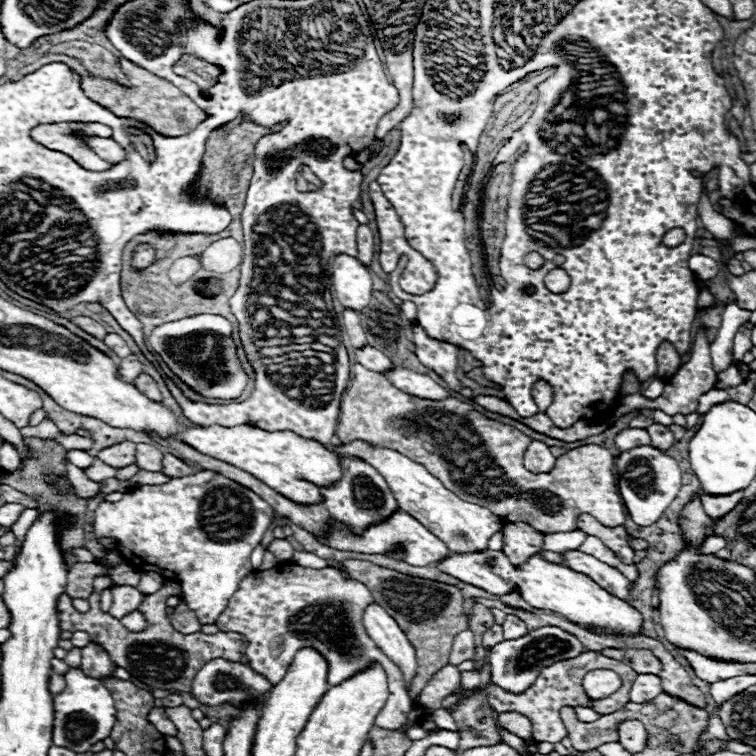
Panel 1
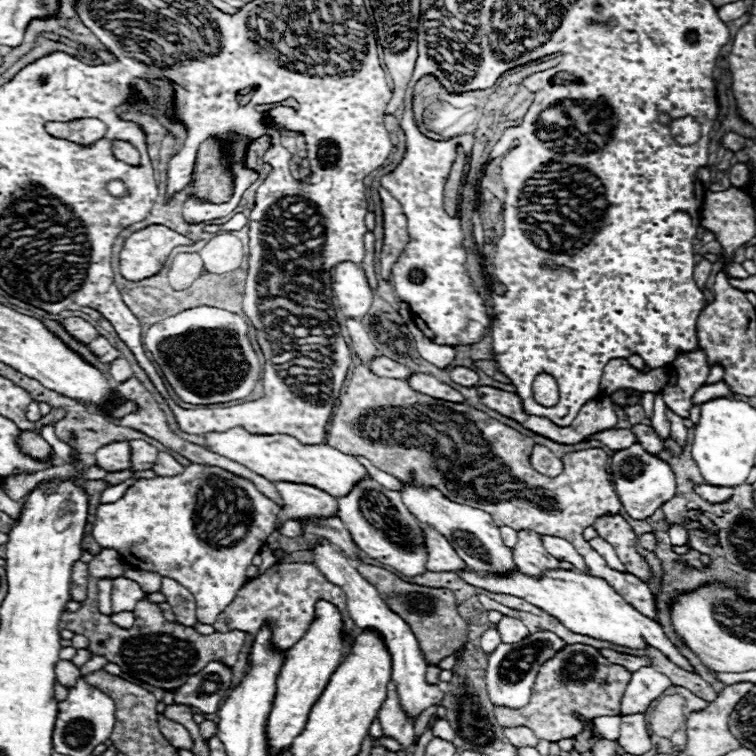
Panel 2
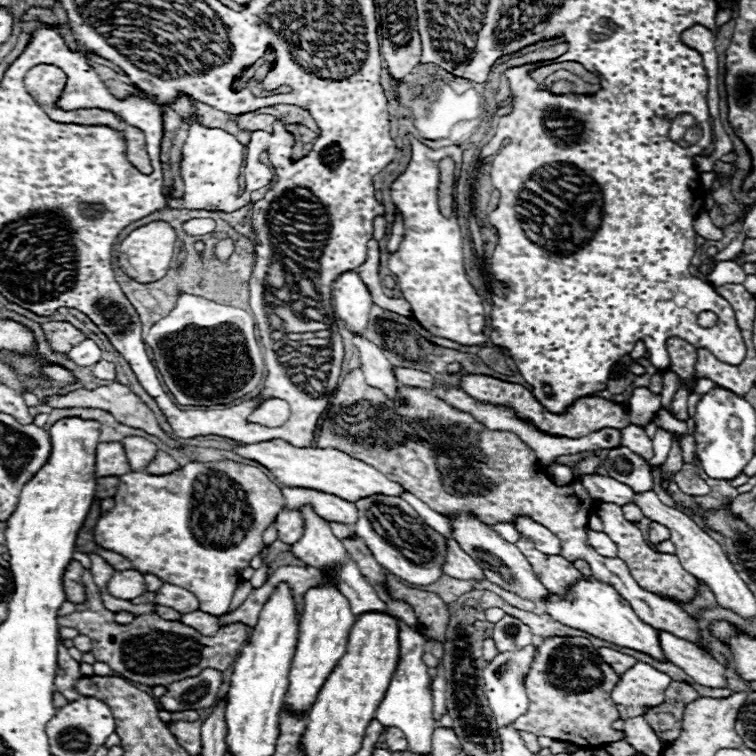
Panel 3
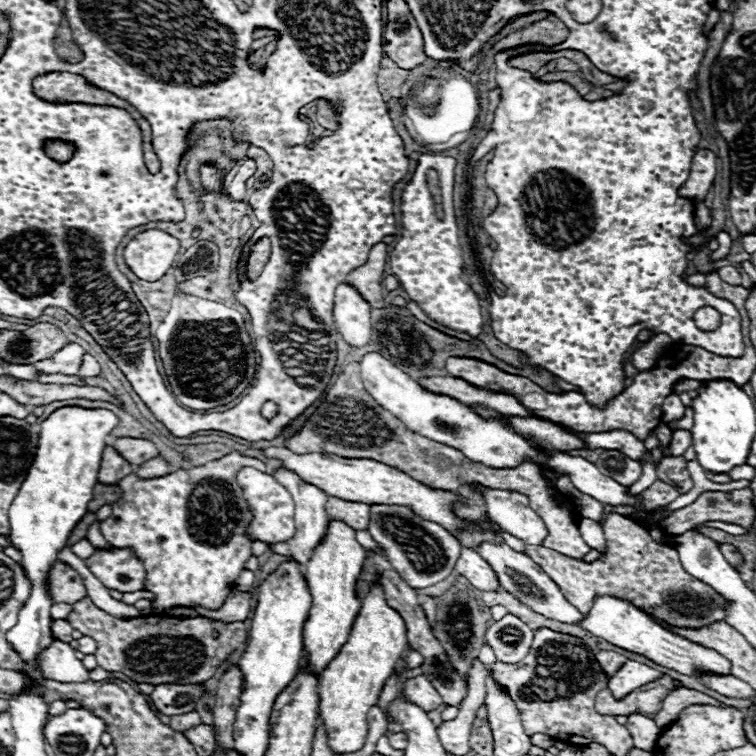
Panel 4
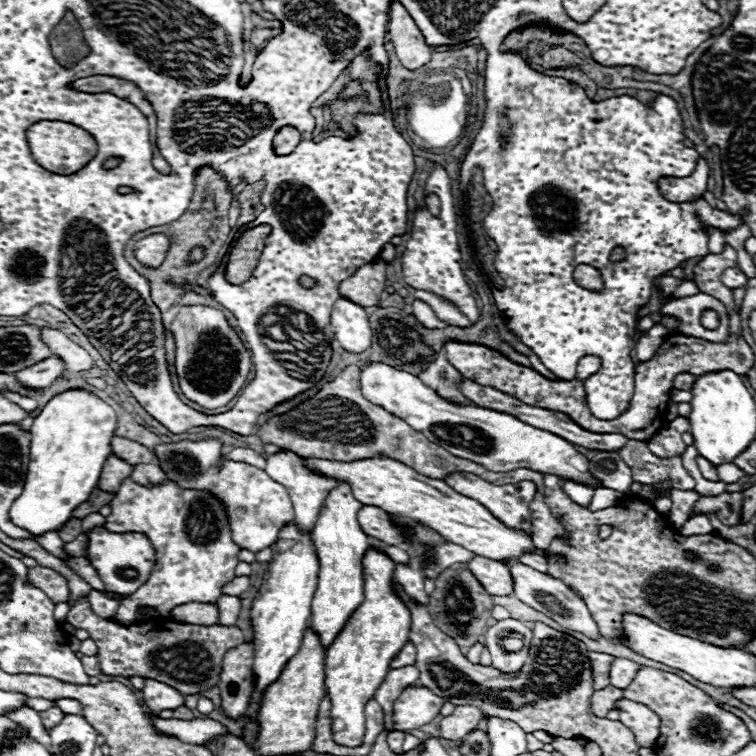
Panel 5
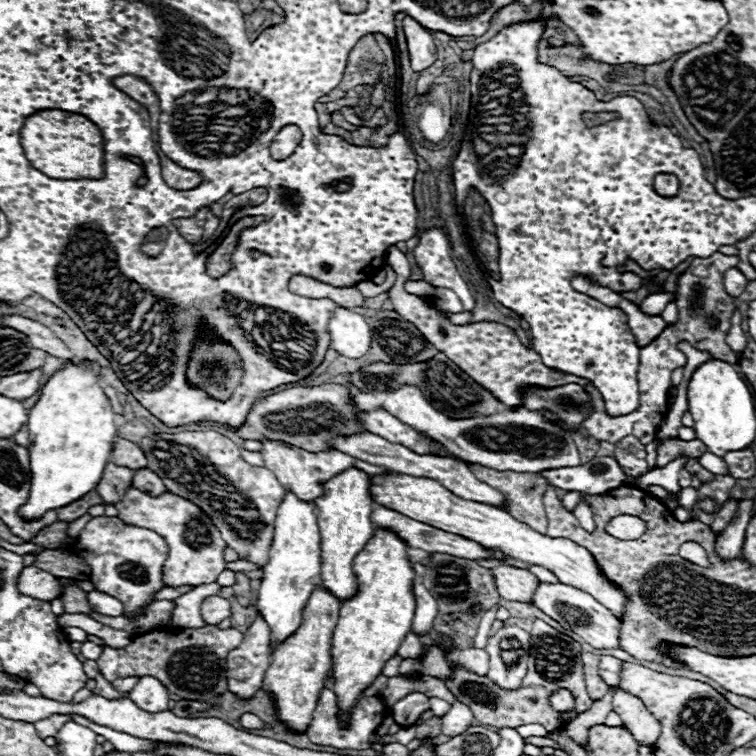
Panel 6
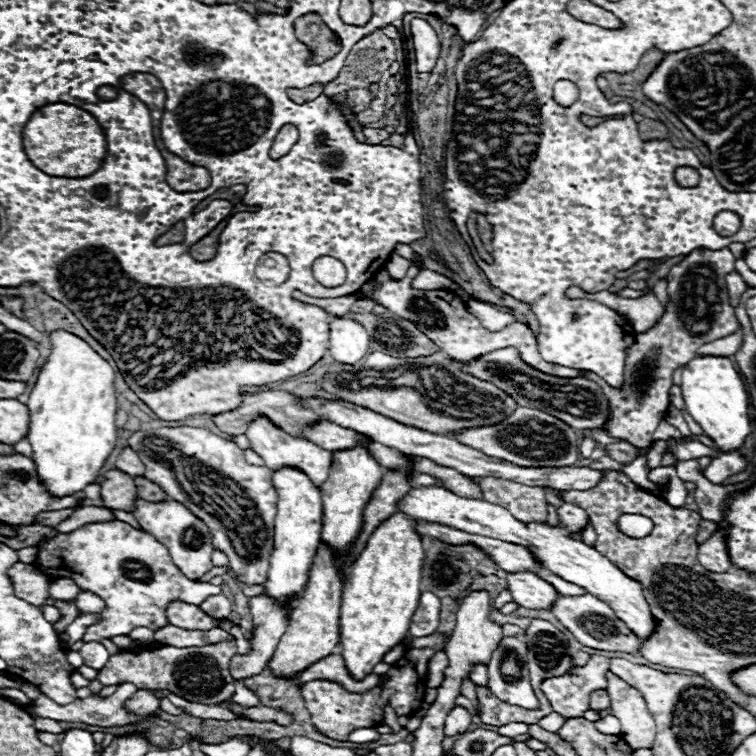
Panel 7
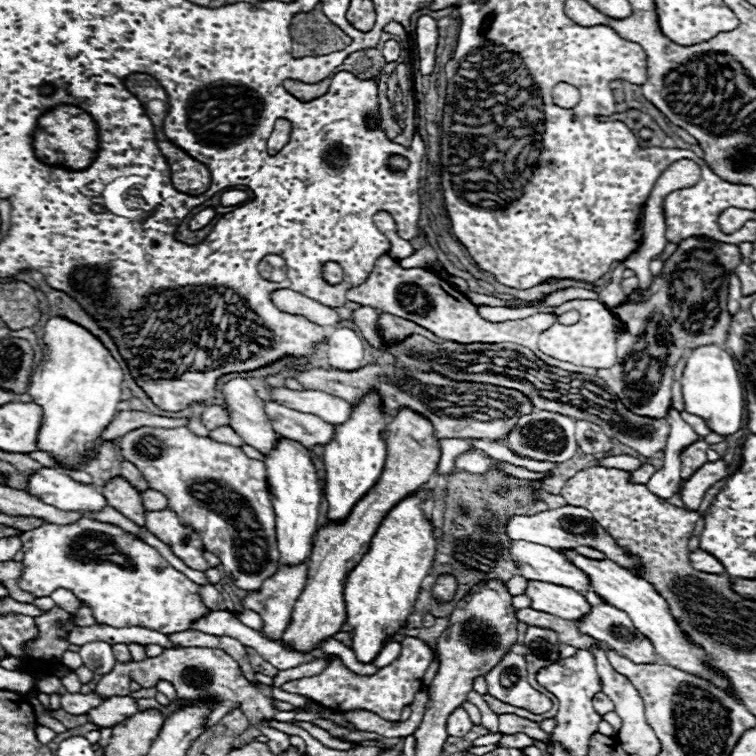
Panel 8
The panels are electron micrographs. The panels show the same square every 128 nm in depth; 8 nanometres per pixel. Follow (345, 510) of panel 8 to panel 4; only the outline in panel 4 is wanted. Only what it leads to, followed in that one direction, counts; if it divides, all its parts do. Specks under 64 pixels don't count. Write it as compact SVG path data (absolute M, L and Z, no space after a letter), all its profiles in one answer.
M330 520L326 536L316 546L316 552L312 552L312 560L304 564L308 590L312 594L312 610L308 614L308 620L304 622L304 650L316 676L322 674L328 662L348 640L352 622L356 620L362 604L362 598L356 596L356 582L360 580L366 558L368 550L358 544L356 530L342 520Z

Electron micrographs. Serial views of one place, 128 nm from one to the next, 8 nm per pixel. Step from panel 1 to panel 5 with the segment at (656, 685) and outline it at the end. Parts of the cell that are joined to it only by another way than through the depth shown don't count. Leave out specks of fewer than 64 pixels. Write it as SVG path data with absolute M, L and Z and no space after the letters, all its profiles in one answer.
M614 658L612 666L610 666L610 684L616 686L616 688L622 688L628 686L636 674L640 666L632 660L626 660L626 658Z

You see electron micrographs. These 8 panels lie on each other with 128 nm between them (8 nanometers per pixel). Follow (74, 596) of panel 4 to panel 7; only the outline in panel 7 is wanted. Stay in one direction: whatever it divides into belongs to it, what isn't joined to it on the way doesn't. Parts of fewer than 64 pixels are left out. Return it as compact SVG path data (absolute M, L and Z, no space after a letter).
M18 562L16 566L12 566L12 570L8 570L8 576L14 586L14 594L20 600L26 600L32 606L42 606L48 598L50 584L46 576L40 574L40 570L36 570L34 564Z

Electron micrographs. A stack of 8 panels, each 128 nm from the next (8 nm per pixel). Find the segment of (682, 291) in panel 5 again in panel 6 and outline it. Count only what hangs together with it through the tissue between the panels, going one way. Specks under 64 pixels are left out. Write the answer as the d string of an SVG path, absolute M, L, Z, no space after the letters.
M648 294L642 302L640 308L644 314L662 314L664 306L674 300L674 294Z

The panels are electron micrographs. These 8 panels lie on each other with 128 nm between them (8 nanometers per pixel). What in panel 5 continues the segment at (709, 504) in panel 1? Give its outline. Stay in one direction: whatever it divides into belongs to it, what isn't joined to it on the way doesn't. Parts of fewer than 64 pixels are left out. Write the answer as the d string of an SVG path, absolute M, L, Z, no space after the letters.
M632 438L618 450L618 454L620 454L620 458L624 458L624 462L628 462L634 482L654 484L672 480L676 490L692 490L694 488L694 480L682 468L680 456L659 458L648 450L646 442L632 440Z

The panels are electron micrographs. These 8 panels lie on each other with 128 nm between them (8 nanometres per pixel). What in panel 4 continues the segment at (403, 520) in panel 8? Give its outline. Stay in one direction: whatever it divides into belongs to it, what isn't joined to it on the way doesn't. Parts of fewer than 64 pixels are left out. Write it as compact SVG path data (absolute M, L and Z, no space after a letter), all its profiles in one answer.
M380 582L370 584L370 592L362 598L360 614L352 626L352 634L344 644L344 650L336 656L336 662L324 670L318 684L320 710L318 716L328 732L328 746L334 752L356 752L366 740L366 714L378 704L384 682L396 668L402 652L408 648L406 624L396 610L392 610L384 598Z

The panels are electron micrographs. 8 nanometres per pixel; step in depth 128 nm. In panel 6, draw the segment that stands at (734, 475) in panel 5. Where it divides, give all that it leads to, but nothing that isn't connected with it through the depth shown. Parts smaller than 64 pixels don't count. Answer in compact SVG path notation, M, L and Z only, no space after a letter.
M704 452L704 454L702 454L700 458L696 458L696 460L698 460L708 472L712 472L712 474L728 474L724 460L722 460L720 456L712 454L712 452Z

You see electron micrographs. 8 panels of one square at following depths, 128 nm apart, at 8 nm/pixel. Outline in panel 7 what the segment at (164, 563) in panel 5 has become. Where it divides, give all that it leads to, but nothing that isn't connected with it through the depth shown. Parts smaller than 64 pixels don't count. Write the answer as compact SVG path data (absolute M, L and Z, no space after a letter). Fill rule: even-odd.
M138 498L136 510L132 514L144 530L148 530L158 542L164 542L164 546L168 546L172 562L178 566L178 570L184 576L198 580L214 566L210 560L214 548L212 548L212 538L210 538L208 526L200 518L196 518L186 506L180 506L174 500L146 502L146 500ZM80 592L76 606L78 606L80 614L98 614L98 610L104 606L104 602L92 592Z

